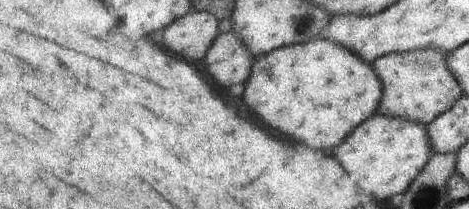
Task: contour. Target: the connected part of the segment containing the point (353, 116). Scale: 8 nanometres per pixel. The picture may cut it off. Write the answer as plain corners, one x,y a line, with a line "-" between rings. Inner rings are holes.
320,39
310,41
304,44
297,44
294,46
287,46
272,51
270,54
264,55
263,57
256,58
255,64
252,66
252,78
246,82
246,94
244,94
244,102
248,104
248,108
256,108
254,112
266,122
270,124
274,130
278,132
284,132
292,138
296,138
298,142
310,146
310,148
320,148
320,150
326,150
326,148
334,148
334,146
340,146
354,129
358,129
364,121
378,113
380,102
384,96
384,85
383,79
380,78
379,74
376,74
373,63
366,62
356,51
350,50
347,46
342,46
339,42
330,42
328,39

